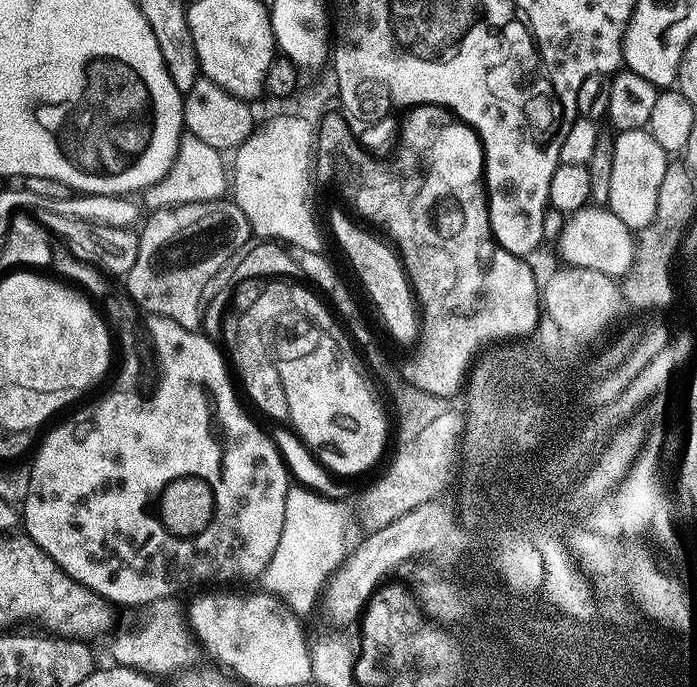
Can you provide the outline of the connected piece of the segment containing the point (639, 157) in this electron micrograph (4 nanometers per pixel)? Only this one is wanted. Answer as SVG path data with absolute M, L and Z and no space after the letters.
M637 130L615 137L616 145L611 145L613 168L610 170L610 194L607 207L626 227L643 230L650 226L654 210L658 206L658 192L662 178L670 163L669 153L664 152L658 142L646 130Z

